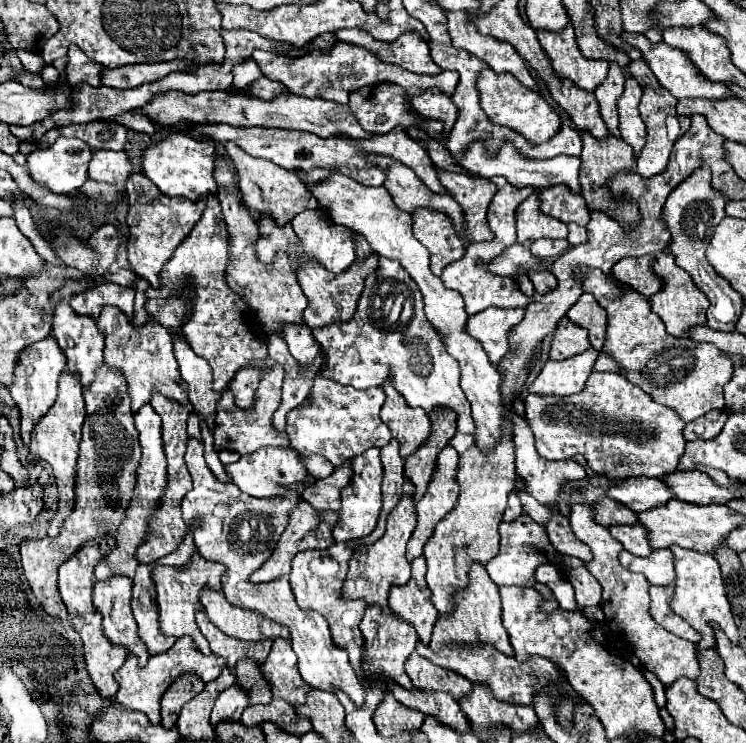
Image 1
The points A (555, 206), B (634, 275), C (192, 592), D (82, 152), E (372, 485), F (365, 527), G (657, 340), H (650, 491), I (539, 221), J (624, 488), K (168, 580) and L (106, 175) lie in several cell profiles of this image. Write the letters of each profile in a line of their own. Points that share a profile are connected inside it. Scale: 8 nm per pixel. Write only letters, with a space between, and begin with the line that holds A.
A
B
C K
D
E F
G
H J
I
L

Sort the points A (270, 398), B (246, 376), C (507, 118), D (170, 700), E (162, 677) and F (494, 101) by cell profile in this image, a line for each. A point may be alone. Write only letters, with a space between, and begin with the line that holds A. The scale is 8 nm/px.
A
B
C F
D
E

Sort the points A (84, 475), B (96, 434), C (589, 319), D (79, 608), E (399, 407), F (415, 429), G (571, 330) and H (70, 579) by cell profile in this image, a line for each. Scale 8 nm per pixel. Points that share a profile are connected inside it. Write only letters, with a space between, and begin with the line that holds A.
A B
C
D H
E F
G

